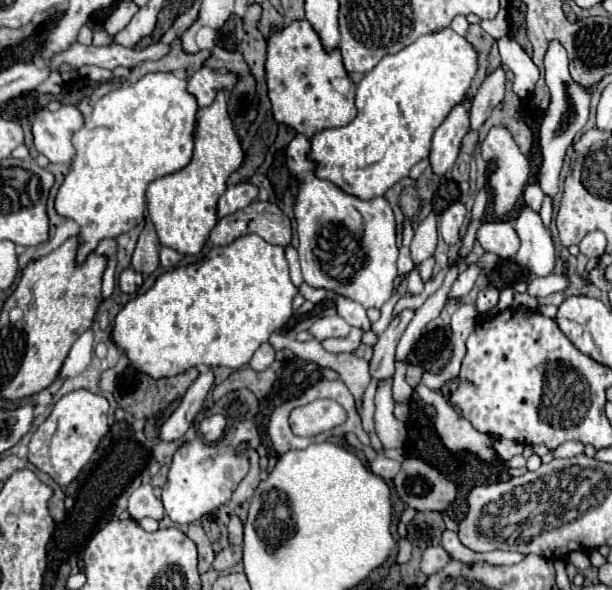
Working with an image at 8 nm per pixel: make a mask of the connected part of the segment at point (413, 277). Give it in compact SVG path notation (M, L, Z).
M417 266L409 274L409 292L411 294L421 294L423 292L423 280L421 280L421 274L419 274Z

